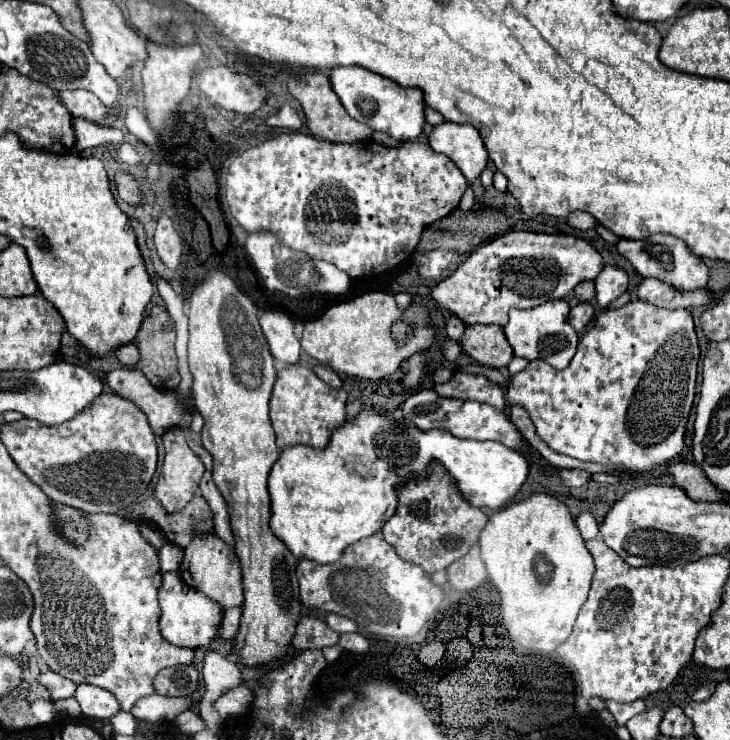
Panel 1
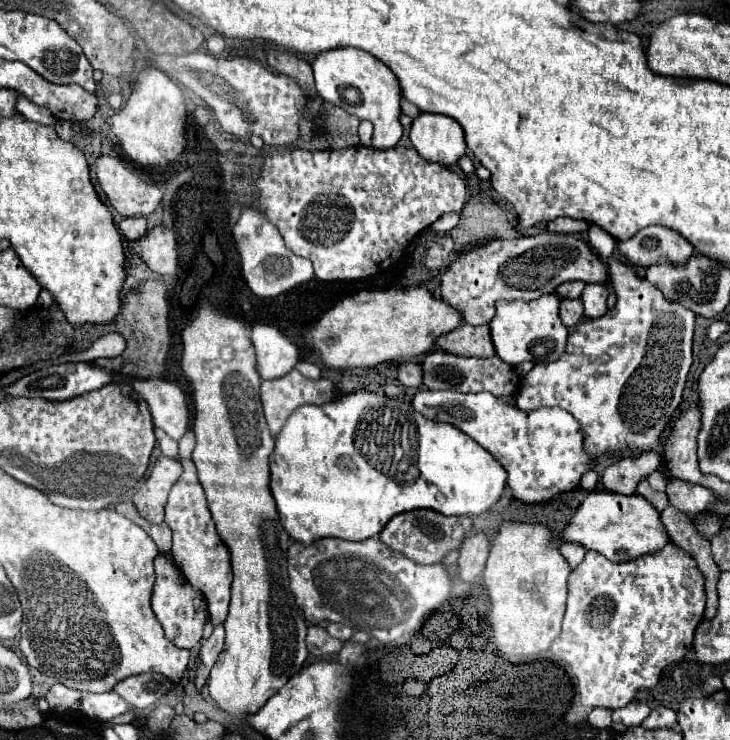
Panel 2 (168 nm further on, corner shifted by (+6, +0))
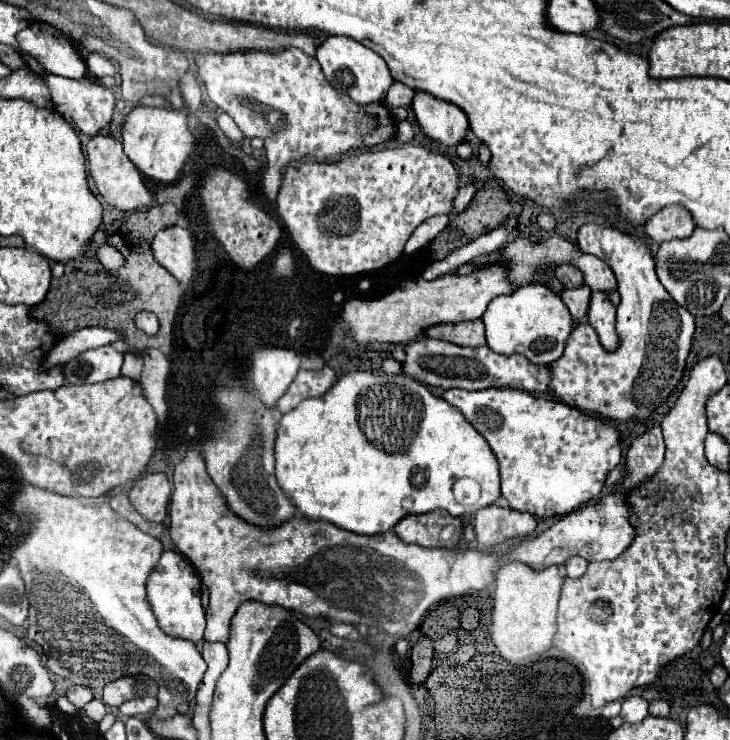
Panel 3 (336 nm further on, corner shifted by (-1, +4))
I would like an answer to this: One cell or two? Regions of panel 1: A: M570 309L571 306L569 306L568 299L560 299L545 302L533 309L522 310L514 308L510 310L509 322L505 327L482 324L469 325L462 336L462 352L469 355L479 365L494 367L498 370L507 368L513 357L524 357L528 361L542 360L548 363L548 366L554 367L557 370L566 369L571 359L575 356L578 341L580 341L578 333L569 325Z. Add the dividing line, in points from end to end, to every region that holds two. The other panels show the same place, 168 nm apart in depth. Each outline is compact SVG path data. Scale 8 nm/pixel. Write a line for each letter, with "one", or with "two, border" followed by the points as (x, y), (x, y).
A: two, border (502, 327), (502, 331), (515, 356)

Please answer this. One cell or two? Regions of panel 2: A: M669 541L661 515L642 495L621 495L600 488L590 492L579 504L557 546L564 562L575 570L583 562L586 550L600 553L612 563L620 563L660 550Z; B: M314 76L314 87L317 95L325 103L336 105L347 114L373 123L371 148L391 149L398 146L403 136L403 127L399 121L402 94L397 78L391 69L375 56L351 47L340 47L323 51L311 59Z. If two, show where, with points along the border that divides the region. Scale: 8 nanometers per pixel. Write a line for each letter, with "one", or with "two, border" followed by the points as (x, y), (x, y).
A: two, border (559, 543), (562, 541), (578, 543), (585, 550)
B: one

